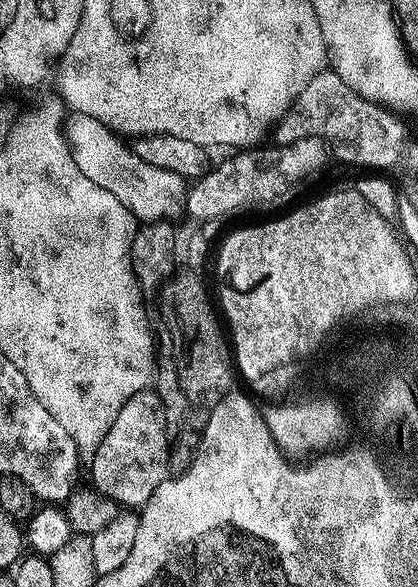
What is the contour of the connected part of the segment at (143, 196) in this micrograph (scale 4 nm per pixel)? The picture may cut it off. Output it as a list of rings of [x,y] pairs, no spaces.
[[[78,111],[70,115],[72,117],[68,116],[65,121],[67,146],[73,155],[73,163],[77,163],[89,183],[97,183],[97,187],[109,191],[115,201],[122,203],[135,216],[136,222],[154,223],[184,216],[189,188],[184,177],[153,167],[139,158],[118,134],[105,128],[97,119]]]

